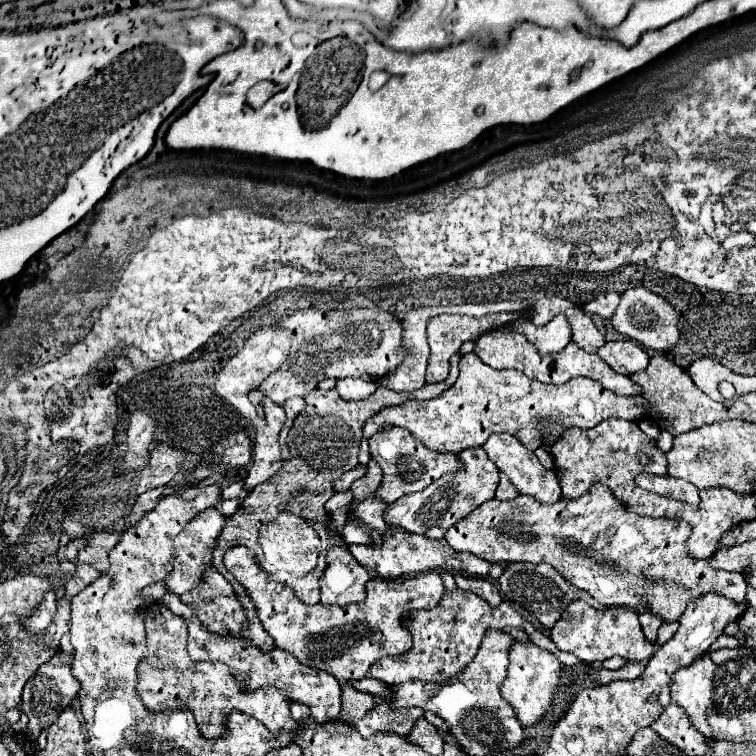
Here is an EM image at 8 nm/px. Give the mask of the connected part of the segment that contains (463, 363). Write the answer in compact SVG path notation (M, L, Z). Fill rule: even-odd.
M470 352L460 360L460 376L456 384L442 396L428 402L408 400L398 408L384 408L372 416L364 426L364 452L360 456L368 456L368 440L384 422L408 428L418 440L436 452L462 452L470 446L482 446L494 432L508 432L526 448L536 450L540 446L550 448L570 426L594 428L606 418L622 418L634 422L648 414L650 404L642 396L618 396L602 388L602 384L586 378L574 378L560 386L542 384L518 370L494 370L474 352Z

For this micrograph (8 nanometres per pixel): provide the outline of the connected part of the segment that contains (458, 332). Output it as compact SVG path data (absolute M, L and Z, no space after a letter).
M500 312L500 314L488 314L488 316L482 316L482 318L470 318L470 316L452 316L452 314L440 314L436 318L432 318L428 322L428 330L426 330L426 336L428 336L428 346L430 346L430 356L428 356L428 368L426 368L426 382L428 384L434 384L434 382L442 382L446 380L448 376L448 360L450 356L460 350L460 346L468 340L472 340L474 336L480 336L480 334L486 334L494 328L502 328L506 324L512 324L516 322L518 318L526 316L524 312Z

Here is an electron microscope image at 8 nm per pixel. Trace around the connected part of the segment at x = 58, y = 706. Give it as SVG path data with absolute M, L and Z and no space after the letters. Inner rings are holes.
M56 652L50 662L38 668L38 672L26 682L24 694L22 694L22 700L24 700L22 712L28 716L28 740L30 742L36 742L38 748L46 746L46 732L44 734L40 732L58 720L60 712L72 704L78 690L80 690L80 682L72 674L72 654Z

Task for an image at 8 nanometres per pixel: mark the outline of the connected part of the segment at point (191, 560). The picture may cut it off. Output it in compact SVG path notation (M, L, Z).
M208 508L206 512L200 512L198 516L194 516L194 520L190 520L190 524L186 524L186 528L180 532L176 540L178 560L174 560L174 572L166 578L166 586L170 592L180 596L202 582L206 566L212 564L212 552L224 524L226 524L226 518L216 508Z

